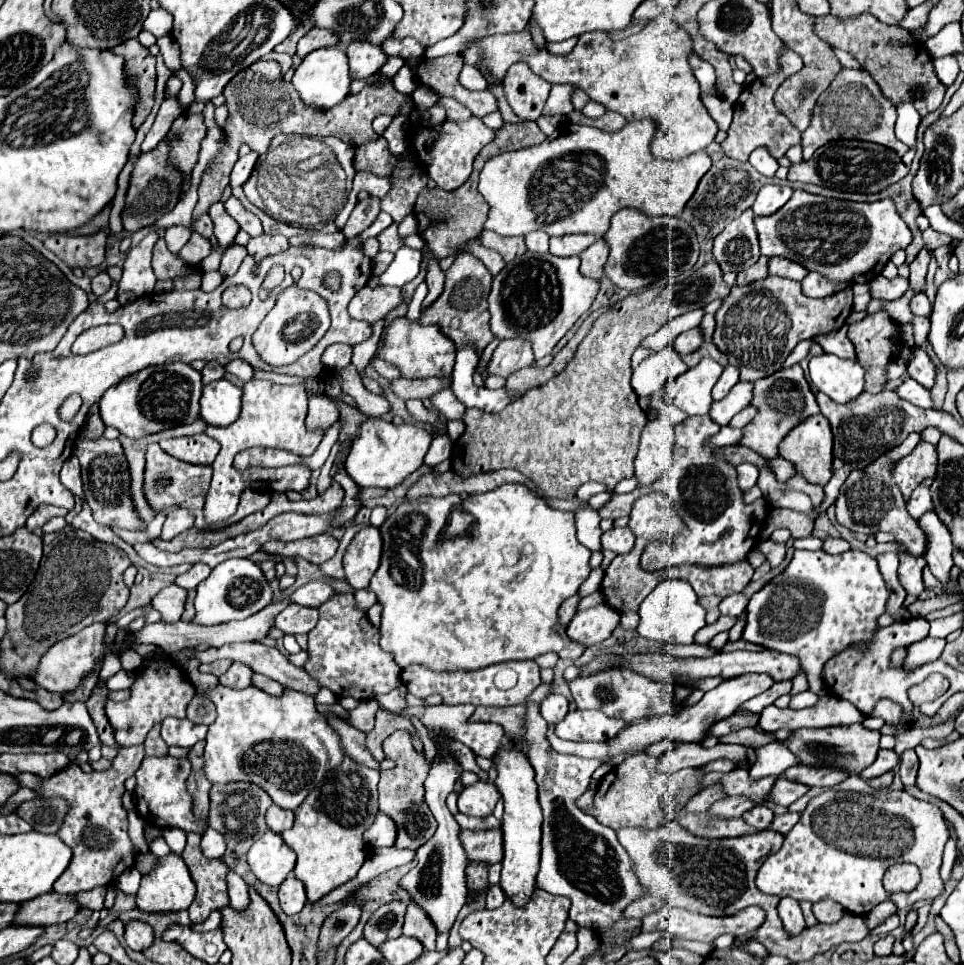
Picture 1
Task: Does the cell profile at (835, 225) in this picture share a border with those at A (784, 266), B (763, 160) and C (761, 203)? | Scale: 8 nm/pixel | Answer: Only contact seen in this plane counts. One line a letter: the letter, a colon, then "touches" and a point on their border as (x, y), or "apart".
A: touches (792, 261)
B: apart
C: touches (779, 209)

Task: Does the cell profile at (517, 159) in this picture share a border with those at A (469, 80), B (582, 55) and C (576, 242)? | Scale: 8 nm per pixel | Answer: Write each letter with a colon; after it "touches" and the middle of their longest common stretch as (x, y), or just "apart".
A: apart
B: touches (653, 139)
C: touches (574, 234)

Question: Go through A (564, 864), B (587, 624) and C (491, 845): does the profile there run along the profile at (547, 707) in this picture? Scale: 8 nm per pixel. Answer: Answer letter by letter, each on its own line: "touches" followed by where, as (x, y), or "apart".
A: touches (542, 715)
B: apart
C: apart

